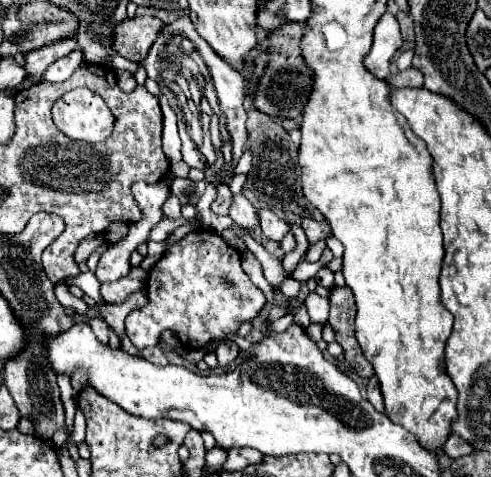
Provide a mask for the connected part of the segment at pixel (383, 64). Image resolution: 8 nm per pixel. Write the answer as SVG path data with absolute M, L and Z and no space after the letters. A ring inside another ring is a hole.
M385 12L381 20L375 26L373 34L373 48L369 52L369 58L365 58L367 68L377 76L377 78L387 78L389 76L389 64L391 56L403 46L399 24L391 12Z

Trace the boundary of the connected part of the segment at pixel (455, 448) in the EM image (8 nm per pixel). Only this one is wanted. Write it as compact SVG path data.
M449 436L447 442L441 446L441 450L449 456L449 458L461 458L467 456L469 452L473 452L473 448L469 448L469 444L465 444L465 440L461 440L459 436Z

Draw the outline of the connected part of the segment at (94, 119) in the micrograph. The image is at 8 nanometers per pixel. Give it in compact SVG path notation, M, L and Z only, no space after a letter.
M89 88L71 90L52 107L55 126L75 140L101 142L113 132L113 114L101 96Z

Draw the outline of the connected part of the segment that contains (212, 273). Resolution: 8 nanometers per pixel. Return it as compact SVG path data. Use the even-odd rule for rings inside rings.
M201 230L201 232L189 232L179 244L171 246L163 258L155 264L155 268L149 274L149 284L147 284L147 296L149 304L137 310L131 310L125 318L125 334L129 340L139 348L147 346L157 346L159 336L163 330L171 330L179 342L183 344L185 350L201 350L205 348L211 340L223 338L229 332L237 332L237 328L259 316L259 310L265 306L265 296L263 292L249 280L249 276L241 268L241 256L235 248L231 248L219 234L213 230ZM223 278L229 280L229 286L225 286Z

